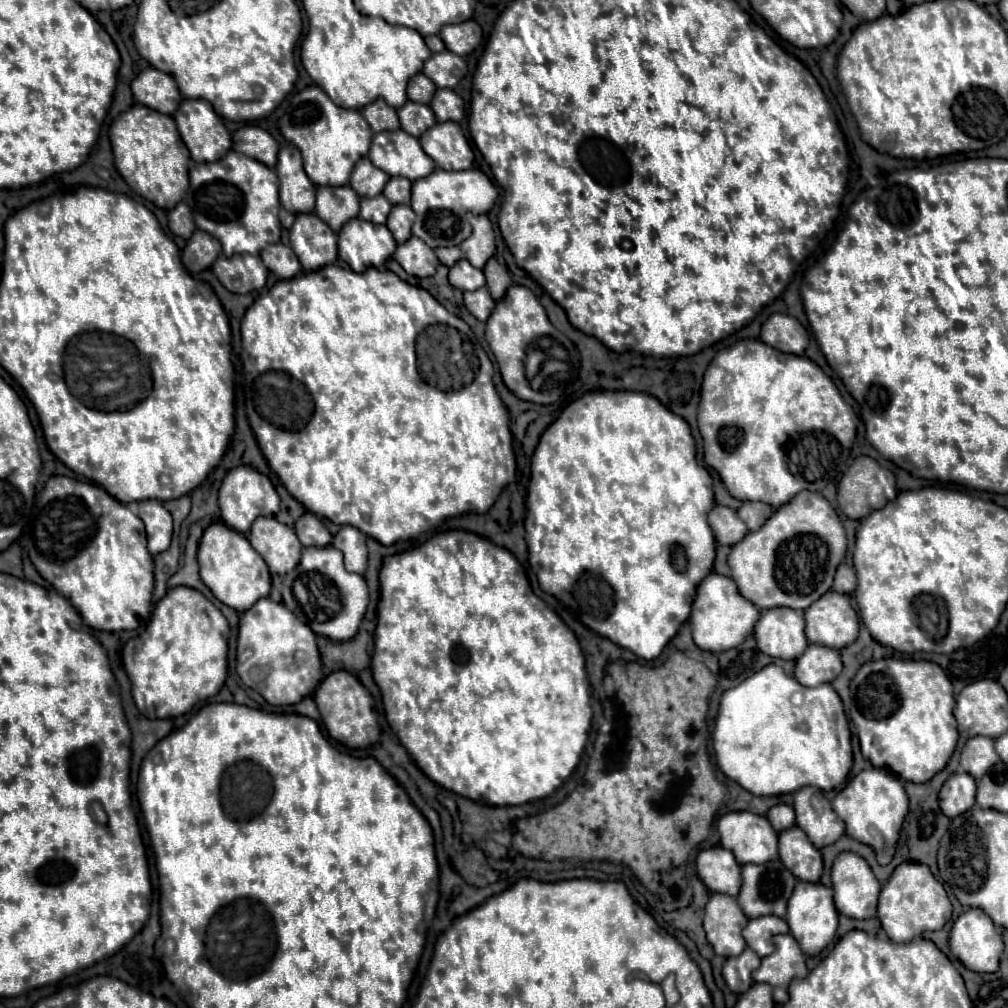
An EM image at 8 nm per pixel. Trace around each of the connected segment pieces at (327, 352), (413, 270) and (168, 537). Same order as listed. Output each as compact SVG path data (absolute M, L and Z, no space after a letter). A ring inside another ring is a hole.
M330 264L330 266L324 266L322 270L316 270L316 272L310 272L310 274L300 274L296 278L276 282L268 290L268 294L256 298L254 304L244 314L244 320L242 320L242 354L240 356L242 356L242 364L244 364L246 414L248 414L252 430L254 430L254 436L258 440L258 446L260 446L264 458L268 460L270 468L278 474L278 478L286 486L286 490L306 510L310 510L312 514L318 514L320 518L328 518L334 524L354 526L354 528L362 530L366 536L372 536L374 540L378 540L380 544L392 546L396 542L412 540L412 538L418 538L422 534L432 532L434 528L438 528L444 522L444 518L454 518L454 516L460 516L460 514L466 514L466 512L486 514L490 510L490 506L496 502L496 498L500 496L502 488L511 483L516 477L515 454L512 446L513 437L510 428L508 428L508 422L510 422L508 410L504 408L500 396L494 390L492 363L478 344L474 332L470 330L470 326L464 320L460 320L458 316L444 310L444 306L438 304L436 298L432 294L428 294L424 288L406 284L404 280L400 280L390 270L368 268L362 274L356 274L352 270ZM344 318L350 318L350 328L344 326ZM416 336L422 338L422 362L418 362L420 370L422 370L420 374L430 386L420 378L418 368L416 368L416 350L418 350L418 338ZM350 342L352 342L350 358L344 358L342 344L350 344ZM472 356L478 357L479 371L470 386L462 388L466 378L468 380L474 378ZM438 388L440 390L460 390L462 388L462 390L444 394Z
M412 236L404 244L398 244L394 252L394 260L406 270L406 274L416 278L434 276L438 268L438 258L430 246L426 246L420 238Z
M142 500L138 516L146 526L148 550L150 554L160 554L168 550L172 542L172 516L158 500Z

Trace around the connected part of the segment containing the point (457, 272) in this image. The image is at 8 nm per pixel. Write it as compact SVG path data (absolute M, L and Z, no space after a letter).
M458 260L452 268L450 268L450 272L448 272L448 280L450 280L450 284L454 286L454 288L458 288L458 290L478 290L478 288L482 288L484 286L484 274L482 274L482 270L478 270L478 268L474 268L468 260Z

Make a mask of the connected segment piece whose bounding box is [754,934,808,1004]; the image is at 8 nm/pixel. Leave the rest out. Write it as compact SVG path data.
M782 934L774 938L776 950L762 958L762 966L754 970L754 982L768 982L774 988L774 1001L784 1004L789 996L786 992L794 978L806 978L806 956L794 942L792 934Z

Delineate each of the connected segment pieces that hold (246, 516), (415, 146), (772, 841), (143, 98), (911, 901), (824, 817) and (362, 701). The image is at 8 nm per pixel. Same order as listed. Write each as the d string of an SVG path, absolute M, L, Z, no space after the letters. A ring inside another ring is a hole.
M238 466L232 468L226 478L222 480L220 492L218 492L218 502L220 502L220 516L226 526L232 530L238 530L240 534L248 534L254 518L258 516L274 516L280 510L280 498L270 484L270 480L256 472L252 466Z
M404 130L374 134L368 158L388 176L402 176L410 182L426 178L436 168L436 162L422 150L420 140ZM386 144L394 144L394 150L384 150Z
M730 812L718 822L720 844L736 856L742 866L746 862L770 862L778 854L778 834L766 816L750 812Z
M146 68L134 78L132 94L138 104L158 110L162 114L174 114L174 110L182 102L174 78L154 68Z
M902 862L880 892L878 918L888 938L896 944L904 944L922 932L942 930L942 926L952 918L952 904L942 884L930 874L928 866L918 862Z
M802 788L794 794L795 824L806 830L810 842L822 848L844 834L844 822L838 818L818 788Z
M332 672L316 690L314 702L320 710L322 722L336 742L348 748L366 748L368 744L374 746L380 740L380 726L376 722L376 712L372 708L370 692L360 684L356 676L350 672Z

